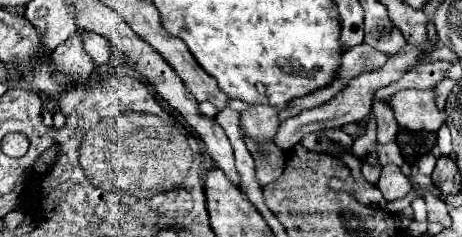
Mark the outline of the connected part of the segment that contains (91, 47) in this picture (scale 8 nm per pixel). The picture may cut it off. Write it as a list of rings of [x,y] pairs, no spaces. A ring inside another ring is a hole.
[[[88,34],[84,38],[84,42],[86,42],[86,50],[90,52],[96,66],[104,66],[112,60],[112,46],[110,46],[108,38],[104,38],[100,34]]]

